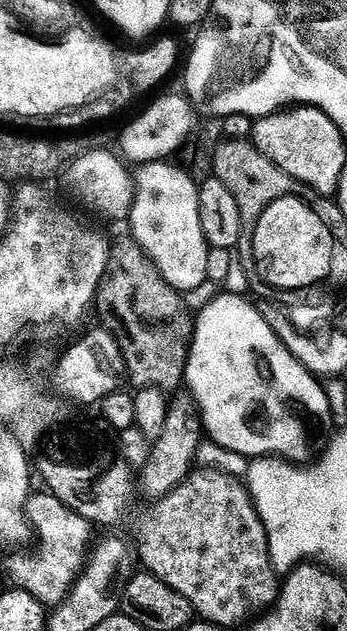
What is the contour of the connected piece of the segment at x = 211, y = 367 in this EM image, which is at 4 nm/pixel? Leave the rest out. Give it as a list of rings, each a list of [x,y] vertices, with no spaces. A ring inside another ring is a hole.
[[[220,294],[210,299],[194,318],[184,381],[200,409],[198,418],[203,433],[207,437],[209,434],[213,443],[249,460],[280,458],[291,462],[300,454],[300,446],[304,446],[304,414],[300,414],[304,402],[296,394],[288,394],[296,386],[292,374],[296,374],[299,361],[284,354],[284,362],[280,362],[280,354],[272,354],[272,346],[282,345],[282,340],[272,342],[274,334],[263,313],[246,299],[236,294]],[[284,374],[288,374],[288,382],[280,386]]]

